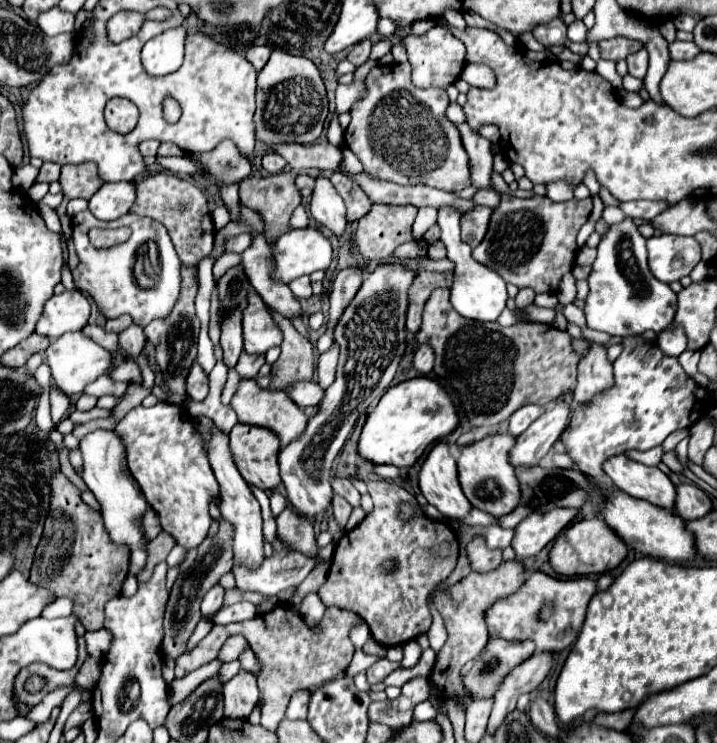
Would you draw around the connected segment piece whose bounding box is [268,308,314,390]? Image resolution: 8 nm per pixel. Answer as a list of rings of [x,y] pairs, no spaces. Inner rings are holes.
[[[268,308],[268,310],[284,334],[282,354],[274,362],[274,370],[272,370],[272,376],[274,376],[272,388],[284,390],[290,382],[312,378],[312,374],[314,374],[312,348],[314,346],[292,326],[290,320],[286,320],[282,314],[274,312],[272,308]]]

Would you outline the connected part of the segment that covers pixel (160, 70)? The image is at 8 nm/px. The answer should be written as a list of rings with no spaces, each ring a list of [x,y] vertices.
[[[182,26],[166,30],[146,42],[142,50],[142,66],[150,76],[168,76],[182,66],[186,30]]]

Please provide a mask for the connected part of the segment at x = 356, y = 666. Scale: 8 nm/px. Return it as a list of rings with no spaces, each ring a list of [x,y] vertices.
[[[355,649],[354,658],[352,658],[352,662],[350,662],[350,670],[348,670],[346,674],[348,674],[348,676],[354,676],[354,674],[370,668],[376,660],[378,660],[376,656],[368,656],[368,654],[364,654],[362,650]]]

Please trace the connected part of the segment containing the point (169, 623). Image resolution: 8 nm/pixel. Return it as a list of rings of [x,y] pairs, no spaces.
[[[218,518],[218,524],[220,524],[218,534],[206,538],[202,542],[202,546],[198,546],[196,560],[174,582],[174,588],[172,588],[168,606],[166,606],[166,616],[164,616],[164,642],[162,642],[162,646],[164,646],[168,658],[176,658],[176,656],[186,652],[186,642],[188,642],[192,630],[196,628],[196,624],[202,620],[200,602],[202,602],[204,594],[220,580],[222,574],[230,572],[234,566],[234,548],[232,548],[234,524],[228,522],[226,518]]]

